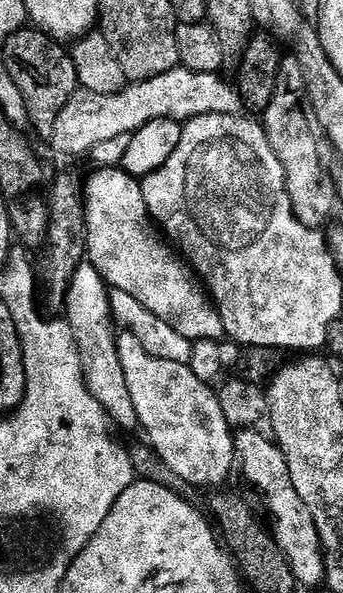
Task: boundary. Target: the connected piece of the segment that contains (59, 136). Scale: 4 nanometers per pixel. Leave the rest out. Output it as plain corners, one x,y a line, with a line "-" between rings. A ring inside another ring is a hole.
176,68
161,76
153,76
148,82
136,82
113,96
101,96
82,88
61,108
57,124
49,139
59,154
90,155
97,144
124,134
134,134
149,120
178,118
190,120
202,114
238,114
243,110
239,91
234,85
226,86
219,74
202,74

